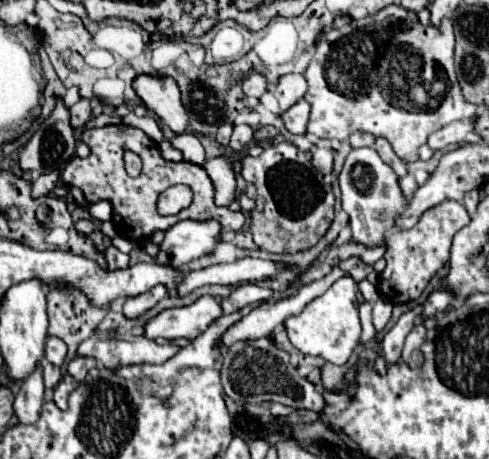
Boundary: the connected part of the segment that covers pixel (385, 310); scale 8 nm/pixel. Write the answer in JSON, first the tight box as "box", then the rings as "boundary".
{"box":[372,301,392,331],"boundary":[[[376,301],[374,309],[372,309],[372,323],[376,327],[376,331],[382,331],[390,319],[392,313],[392,305],[386,301]]]}

